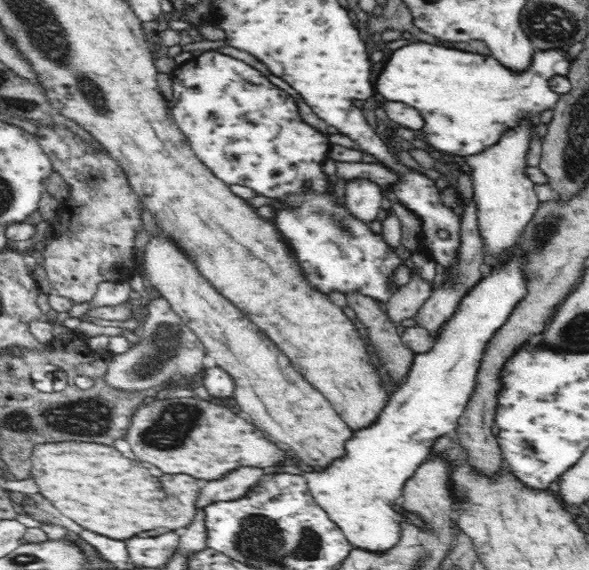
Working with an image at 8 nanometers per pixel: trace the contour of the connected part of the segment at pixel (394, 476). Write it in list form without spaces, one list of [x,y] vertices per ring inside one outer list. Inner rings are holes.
[[[519,251],[512,256],[502,258],[496,266],[484,271],[484,277],[472,290],[460,300],[456,312],[440,326],[433,348],[428,353],[415,354],[408,374],[400,382],[387,405],[379,412],[378,418],[370,426],[353,431],[351,439],[345,444],[344,460],[334,460],[322,472],[304,472],[302,476],[308,480],[310,492],[314,500],[328,513],[328,517],[340,530],[354,548],[364,552],[386,554],[394,548],[401,535],[401,514],[396,511],[395,504],[401,501],[406,481],[416,469],[432,455],[432,446],[440,436],[453,435],[456,431],[460,415],[467,407],[473,395],[477,372],[488,342],[495,332],[506,322],[515,309],[516,303],[526,296],[527,280],[523,273],[525,258]]]

